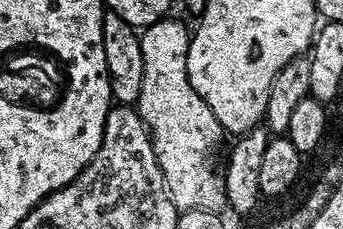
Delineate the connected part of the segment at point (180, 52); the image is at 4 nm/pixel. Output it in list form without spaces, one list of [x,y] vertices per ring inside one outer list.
[[[161,19],[157,23],[146,26],[139,33],[141,43],[141,59],[145,65],[144,74],[141,75],[141,95],[137,102],[139,114],[147,124],[147,132],[151,134],[151,146],[157,155],[157,163],[163,172],[163,181],[167,184],[167,194],[175,208],[184,209],[210,209],[219,211],[224,208],[223,179],[220,170],[215,170],[215,161],[211,156],[219,145],[219,140],[225,137],[225,130],[221,123],[217,123],[217,115],[209,111],[209,103],[193,91],[187,74],[187,56],[191,33],[179,21]]]

